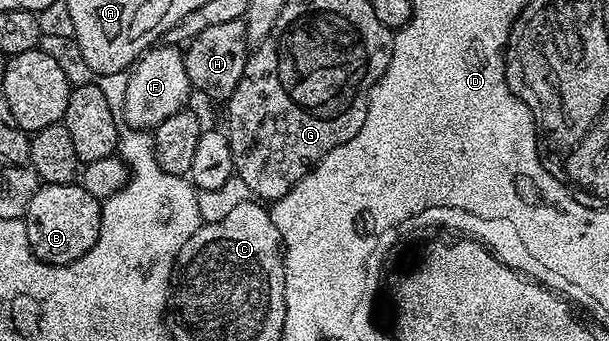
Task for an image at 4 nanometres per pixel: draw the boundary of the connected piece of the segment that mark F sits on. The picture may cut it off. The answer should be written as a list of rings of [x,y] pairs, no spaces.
[[[153,46],[132,65],[128,72],[122,120],[129,128],[154,130],[172,114],[185,111],[188,92],[193,91],[186,74],[184,52],[176,46]]]

